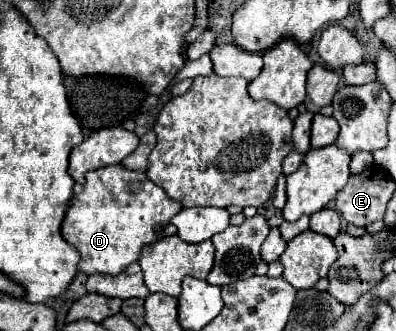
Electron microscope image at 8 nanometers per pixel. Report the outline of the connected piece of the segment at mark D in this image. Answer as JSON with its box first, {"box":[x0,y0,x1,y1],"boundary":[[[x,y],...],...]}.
{"box":[62,164,182,274],"boundary":[[[122,164],[86,172],[86,184],[80,194],[74,194],[62,222],[62,236],[78,248],[82,260],[80,270],[86,274],[112,274],[138,260],[140,248],[176,234],[170,222],[182,210],[182,204],[170,198],[156,186],[146,172],[128,170]]]}

